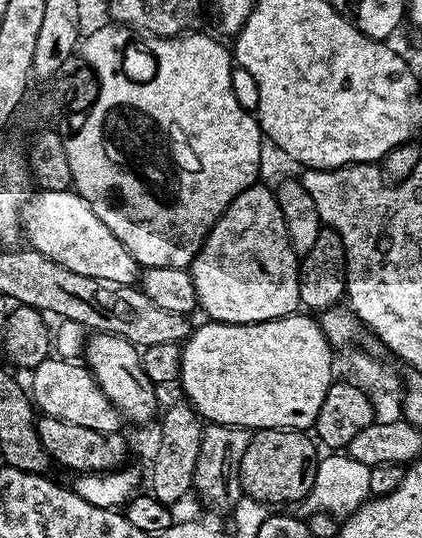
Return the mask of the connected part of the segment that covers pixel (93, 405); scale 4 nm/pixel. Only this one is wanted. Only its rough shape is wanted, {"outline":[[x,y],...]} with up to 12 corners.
{"outline":[[73,359],[40,362],[28,388],[39,413],[119,431],[120,413]]}

